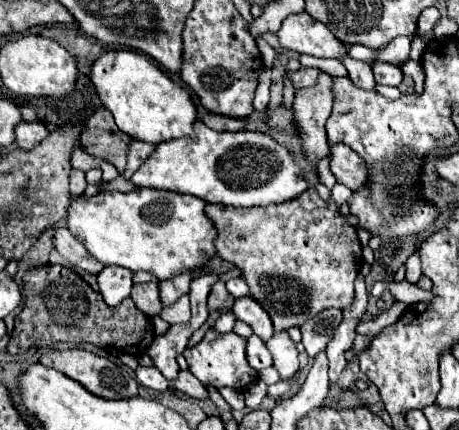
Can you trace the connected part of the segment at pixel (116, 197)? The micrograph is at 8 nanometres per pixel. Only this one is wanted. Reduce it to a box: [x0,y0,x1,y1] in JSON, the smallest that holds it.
[67,188,217,280]

